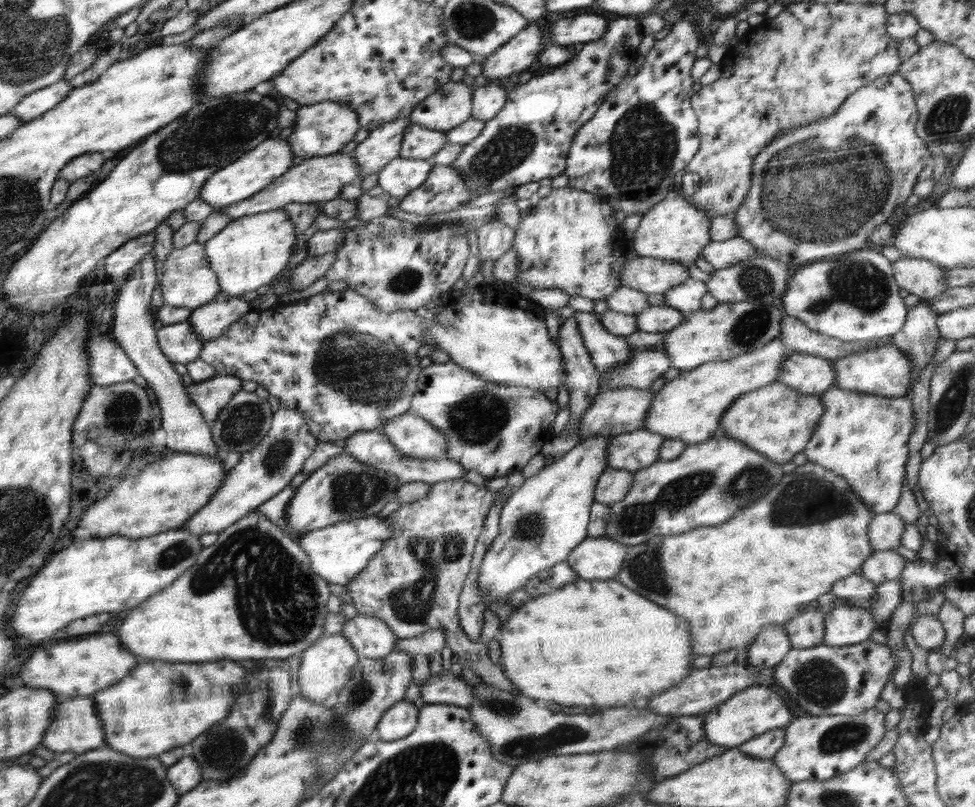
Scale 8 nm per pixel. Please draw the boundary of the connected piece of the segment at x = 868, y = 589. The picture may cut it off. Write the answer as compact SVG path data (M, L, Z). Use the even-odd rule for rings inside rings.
M854 573L838 580L830 593L835 594L836 598L852 600L856 606L868 607L874 602L876 588L878 588L876 583L868 580L864 575Z

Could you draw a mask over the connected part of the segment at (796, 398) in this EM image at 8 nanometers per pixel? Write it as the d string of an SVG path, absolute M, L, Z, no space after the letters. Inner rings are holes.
M775 381L738 398L726 410L719 426L724 428L726 437L744 443L780 466L791 462L795 454L803 451L824 413L825 404L819 395L804 395Z

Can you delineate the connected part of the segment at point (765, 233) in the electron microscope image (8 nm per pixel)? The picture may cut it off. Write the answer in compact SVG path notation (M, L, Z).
M896 72L878 77L851 94L836 114L782 132L752 162L752 186L746 200L734 212L738 235L764 255L786 264L837 258L844 252L869 247L872 231L879 224L889 222L894 210L904 205L921 170L931 163L926 142L916 134L917 122L912 86Z

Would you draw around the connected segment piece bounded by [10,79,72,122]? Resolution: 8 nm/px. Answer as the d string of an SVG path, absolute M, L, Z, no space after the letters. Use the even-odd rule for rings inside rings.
M66 79L58 81L54 85L47 86L45 89L30 93L28 97L18 102L14 109L10 110L10 113L20 117L22 121L28 122L33 118L38 118L44 112L56 108L70 94L70 90L72 90L72 86L70 86Z

